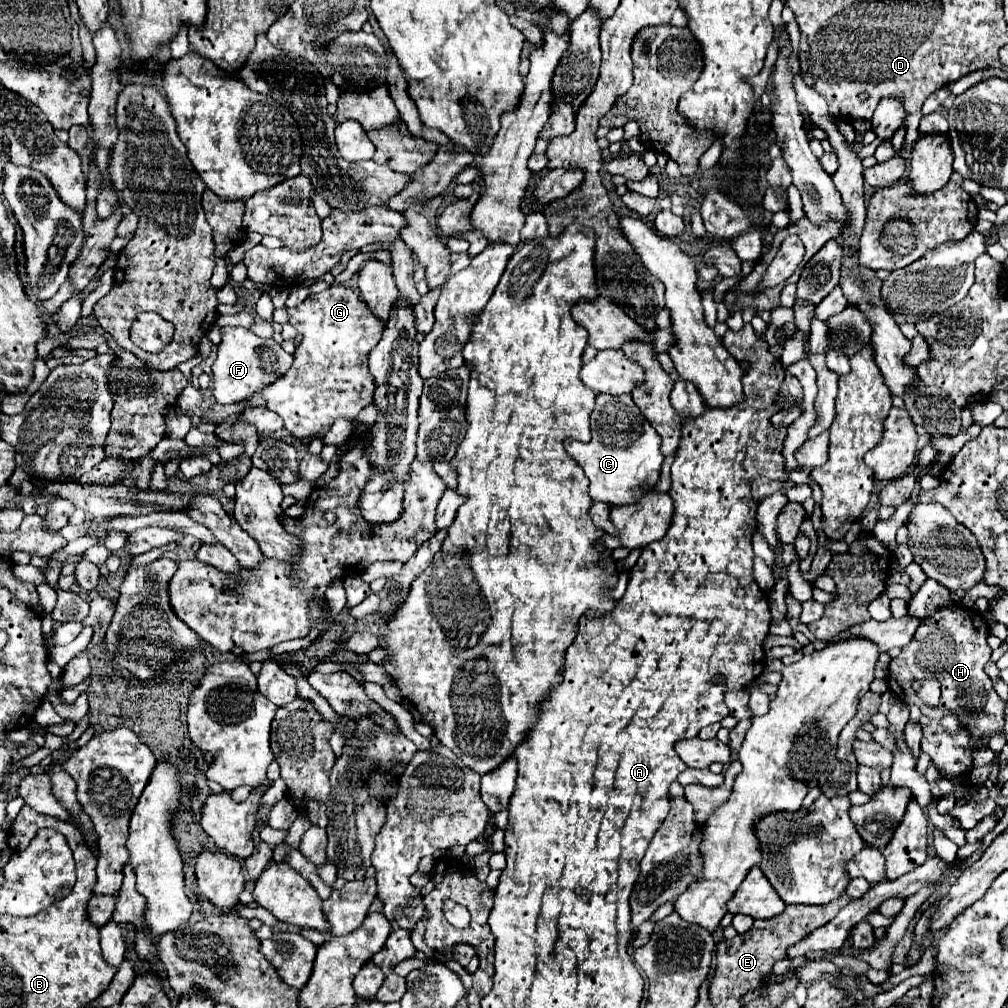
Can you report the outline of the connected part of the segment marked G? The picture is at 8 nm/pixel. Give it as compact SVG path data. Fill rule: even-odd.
M334 284L320 294L310 294L300 306L288 308L288 316L288 322L302 336L302 342L294 352L290 372L278 378L278 382L264 386L256 396L262 396L266 400L266 408L274 410L284 420L284 428L298 440L312 440L316 436L324 436L338 416L346 416L354 424L358 412L374 400L374 378L370 378L366 358L370 350L378 344L386 322L382 322L366 306L366 302L358 298L358 294L352 288Z

